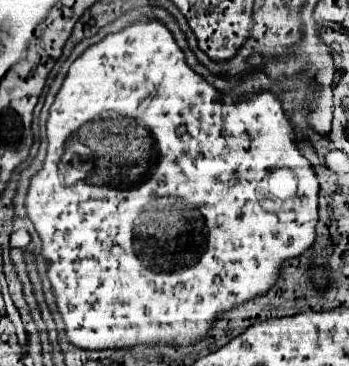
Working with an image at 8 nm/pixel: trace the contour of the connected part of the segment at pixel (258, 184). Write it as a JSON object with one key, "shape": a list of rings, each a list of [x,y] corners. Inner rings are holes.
{"shape":[[[142,16],[140,20],[122,28],[120,32],[112,32],[98,44],[88,46],[86,52],[72,62],[64,78],[64,84],[60,92],[56,94],[54,104],[50,108],[48,122],[46,122],[46,138],[48,138],[46,160],[44,160],[42,170],[30,178],[24,208],[42,240],[42,256],[48,258],[46,262],[48,280],[52,284],[56,308],[66,326],[66,338],[70,344],[78,348],[120,350],[120,348],[132,348],[138,344],[140,346],[166,344],[172,348],[192,346],[206,338],[208,330],[218,320],[218,316],[232,310],[234,306],[240,306],[258,296],[264,296],[280,280],[284,262],[298,258],[316,240],[320,182],[312,164],[304,158],[304,154],[298,148],[298,142],[294,140],[296,138],[294,126],[290,124],[290,118],[284,112],[278,96],[274,92],[262,90],[230,104],[224,102],[224,94],[186,64],[184,52],[176,44],[172,32],[158,18],[150,20]],[[104,114],[114,114],[122,118],[98,118]],[[162,200],[168,200],[168,202],[178,200],[178,206],[162,204]]]}

